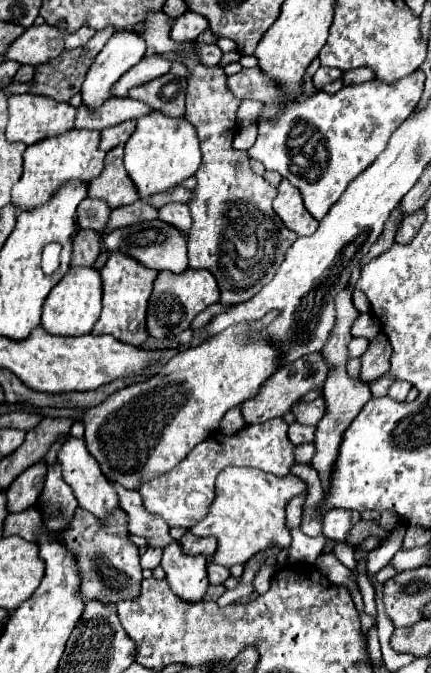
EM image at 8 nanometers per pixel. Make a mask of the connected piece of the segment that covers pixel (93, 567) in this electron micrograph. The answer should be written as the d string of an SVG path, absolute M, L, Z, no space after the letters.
M76 507L72 521L66 529L56 533L58 543L70 549L76 557L78 573L80 573L80 589L78 595L82 601L100 601L100 603L118 603L124 599L136 599L140 595L142 567L138 547L130 539L126 513L118 507L110 513L106 521L96 519L92 513Z

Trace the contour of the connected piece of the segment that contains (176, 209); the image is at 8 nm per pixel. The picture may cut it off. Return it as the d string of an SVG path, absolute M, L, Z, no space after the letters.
M166 203L164 207L158 209L158 217L166 223L172 223L174 227L180 227L184 233L190 231L192 217L190 217L188 205L184 203Z

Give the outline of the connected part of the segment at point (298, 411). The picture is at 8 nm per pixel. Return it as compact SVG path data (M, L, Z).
M318 397L310 403L296 403L292 407L292 413L296 415L296 421L302 425L318 425L326 413L326 401L324 397Z

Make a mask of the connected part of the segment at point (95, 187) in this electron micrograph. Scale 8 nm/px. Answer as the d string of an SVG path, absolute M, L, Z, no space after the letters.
M118 145L112 151L108 151L102 173L96 179L92 179L88 185L88 197L104 199L112 209L130 205L140 197L134 181L128 177L124 169L122 155L124 155L124 145Z

